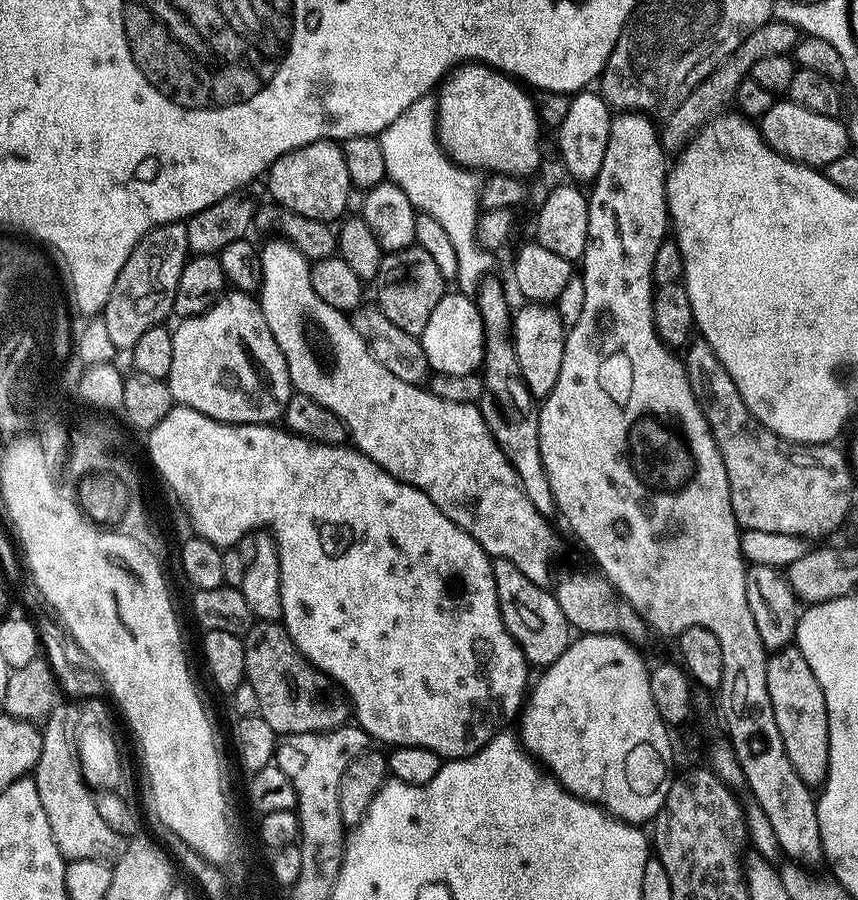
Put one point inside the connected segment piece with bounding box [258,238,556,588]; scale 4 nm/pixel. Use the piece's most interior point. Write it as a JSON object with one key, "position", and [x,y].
{"position":[445,449]}

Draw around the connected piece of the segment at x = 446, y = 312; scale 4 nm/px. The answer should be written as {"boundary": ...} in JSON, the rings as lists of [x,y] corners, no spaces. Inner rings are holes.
{"boundary":[[[459,290],[445,291],[444,296],[434,306],[426,322],[426,330],[419,336],[422,350],[426,350],[428,367],[436,374],[479,373],[484,363],[484,327],[482,314],[475,299],[465,296]]]}

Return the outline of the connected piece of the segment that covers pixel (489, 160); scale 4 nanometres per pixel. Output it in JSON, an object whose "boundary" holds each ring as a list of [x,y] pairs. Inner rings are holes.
{"boundary":[[[469,62],[453,68],[439,85],[436,102],[436,135],[440,138],[444,153],[454,163],[484,174],[501,172],[507,176],[528,178],[540,164],[542,125],[540,115],[536,112],[535,99],[527,94],[529,95],[513,77],[496,68],[487,68],[485,64]]]}

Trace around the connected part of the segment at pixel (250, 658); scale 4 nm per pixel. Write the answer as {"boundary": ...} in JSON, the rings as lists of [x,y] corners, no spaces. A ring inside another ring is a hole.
{"boundary":[[[261,620],[253,624],[252,629],[242,637],[244,642],[244,653],[246,654],[246,670],[244,671],[246,677],[247,687],[252,687],[252,696],[256,699],[258,707],[258,714],[277,732],[281,737],[289,736],[290,734],[306,734],[307,732],[328,732],[331,728],[343,728],[350,720],[350,701],[344,695],[344,689],[340,685],[334,683],[328,675],[324,672],[319,672],[318,669],[306,659],[296,648],[296,644],[290,638],[290,634],[284,629],[283,623],[273,622],[270,620]]]}

